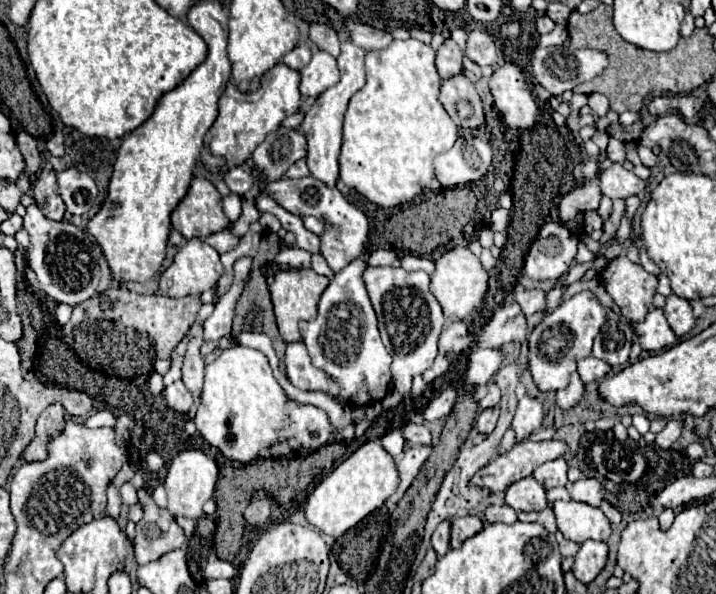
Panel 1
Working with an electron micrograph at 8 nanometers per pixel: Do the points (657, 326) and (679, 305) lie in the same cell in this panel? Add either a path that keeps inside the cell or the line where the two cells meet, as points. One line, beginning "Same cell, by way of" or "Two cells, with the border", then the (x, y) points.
Two cells, with the border (663, 309), (664, 314), (666, 315), (666, 320), (670, 325), (670, 328), (672, 328), (674, 334), (679, 339)

